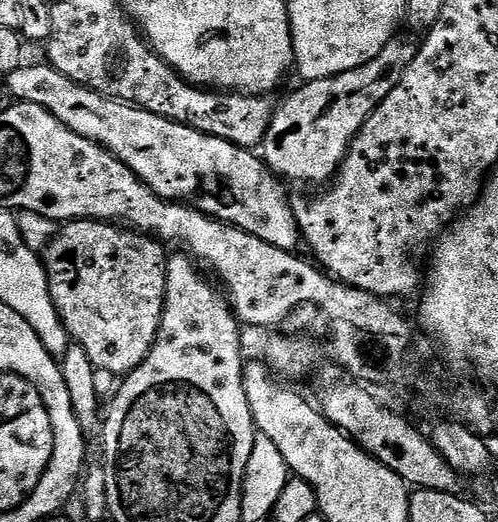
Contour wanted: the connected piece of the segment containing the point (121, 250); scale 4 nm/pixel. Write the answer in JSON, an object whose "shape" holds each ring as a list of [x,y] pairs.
{"shape":[[[90,218],[60,225],[58,234],[45,249],[47,283],[53,304],[65,324],[70,341],[89,352],[89,360],[96,370],[126,376],[143,363],[145,356],[149,356],[165,304],[169,254],[163,250],[166,250],[164,243],[149,234]]]}

